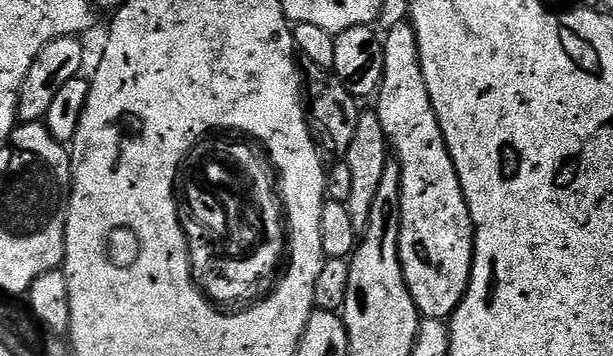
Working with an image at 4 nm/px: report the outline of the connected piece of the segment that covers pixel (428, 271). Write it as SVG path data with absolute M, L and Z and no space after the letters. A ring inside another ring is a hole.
M402 20L390 28L381 38L383 48L383 76L375 95L375 111L382 124L388 149L395 155L401 168L401 231L399 232L399 256L401 271L407 288L415 300L418 311L426 318L448 319L463 300L469 289L469 277L473 271L473 221L455 172L455 164L449 155L431 96L427 96L427 80L423 80L423 68L419 56L417 33L412 22Z

